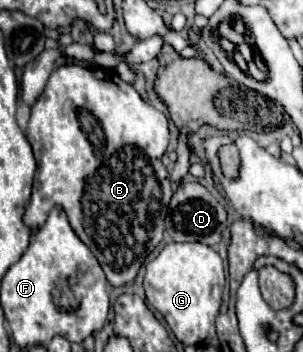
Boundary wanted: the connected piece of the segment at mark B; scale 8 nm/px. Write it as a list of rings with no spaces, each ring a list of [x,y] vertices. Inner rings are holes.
[[[63,65],[51,73],[43,93],[31,107],[27,139],[37,161],[33,193],[25,211],[27,227],[43,225],[51,207],[61,205],[73,231],[99,259],[107,281],[115,287],[133,283],[145,257],[163,239],[163,221],[173,195],[169,173],[161,161],[169,143],[167,117],[145,103],[133,85],[119,79],[113,69]]]

